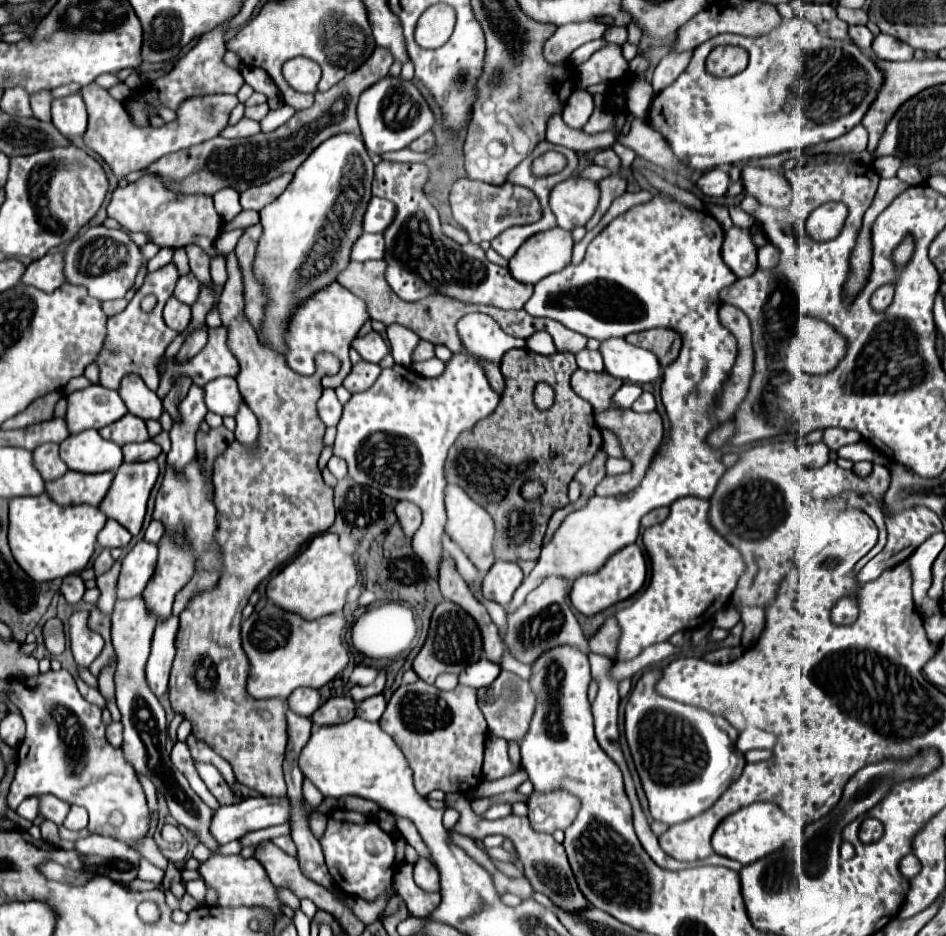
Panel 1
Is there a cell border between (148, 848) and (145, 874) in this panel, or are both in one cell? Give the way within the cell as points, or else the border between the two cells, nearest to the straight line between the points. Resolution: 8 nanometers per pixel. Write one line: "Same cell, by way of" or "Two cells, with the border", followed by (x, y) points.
Two cells, with the border (141, 855), (144, 856), (147, 860), (149, 860), (149, 862), (152, 862), (155, 866), (157, 866), (157, 868), (161, 868), (161, 870), (165, 872)

